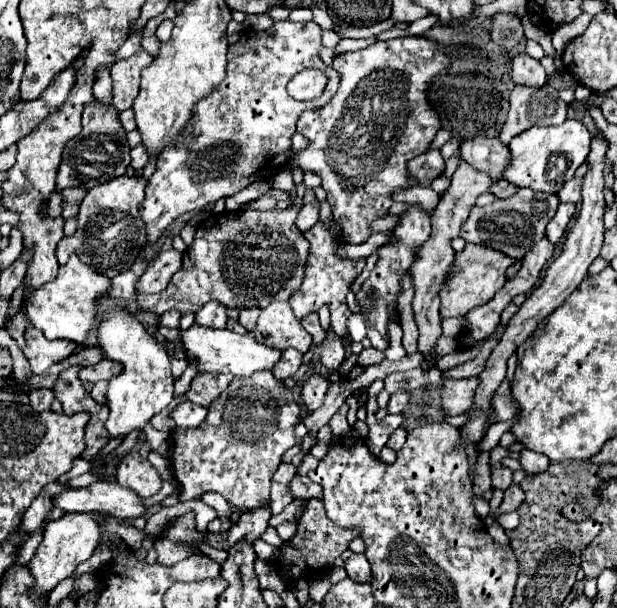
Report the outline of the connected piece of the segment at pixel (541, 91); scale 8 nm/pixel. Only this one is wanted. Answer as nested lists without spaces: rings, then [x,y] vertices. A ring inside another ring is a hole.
[[[549,84],[543,88],[515,86],[509,104],[509,114],[499,134],[499,140],[505,146],[513,136],[525,132],[527,128],[563,124],[567,118],[567,104],[559,98],[559,90]]]

